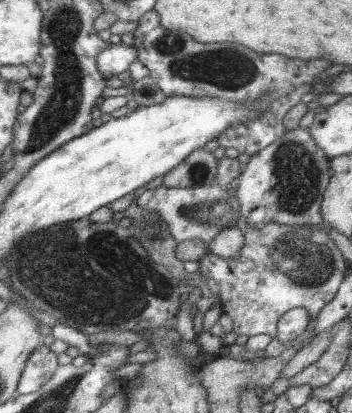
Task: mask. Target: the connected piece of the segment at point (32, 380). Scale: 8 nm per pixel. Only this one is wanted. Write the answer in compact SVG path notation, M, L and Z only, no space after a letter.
M42 344L31 350L18 378L16 393L23 395L35 392L56 371L56 355L47 347Z

